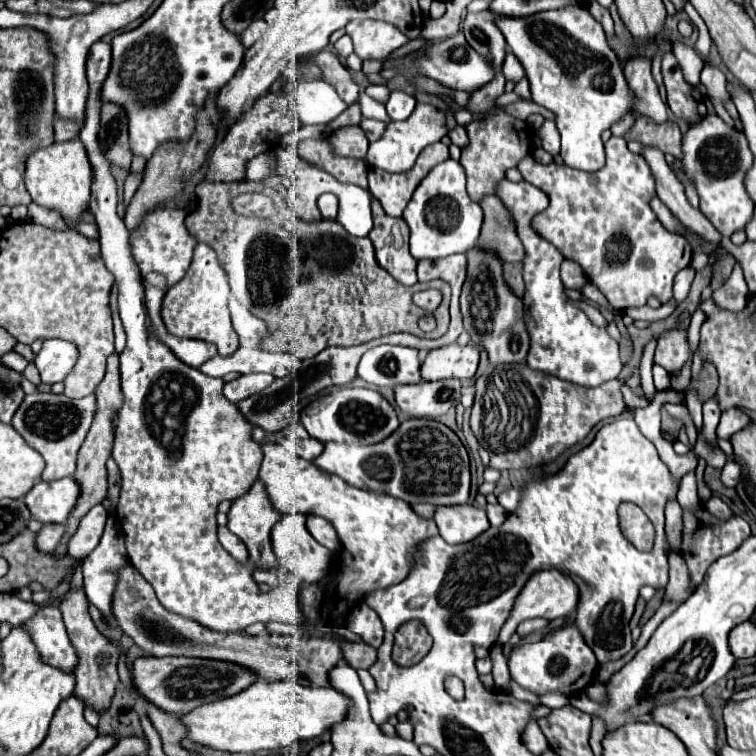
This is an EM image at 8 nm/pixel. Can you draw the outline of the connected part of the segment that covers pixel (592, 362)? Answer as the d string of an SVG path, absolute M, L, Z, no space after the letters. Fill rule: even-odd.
M503 180L499 184L497 196L513 212L517 220L517 234L527 252L523 260L523 278L525 278L523 302L529 310L529 316L535 322L535 324L527 324L531 336L527 364L533 370L553 374L561 380L569 380L579 386L599 386L607 380L617 378L617 374L623 368L617 342L607 334L605 328L595 326L583 310L567 302L563 286L559 286L559 266L563 262L563 254L559 254L559 250L551 242L545 242L531 226L533 216L549 206L547 194L529 182L515 184Z

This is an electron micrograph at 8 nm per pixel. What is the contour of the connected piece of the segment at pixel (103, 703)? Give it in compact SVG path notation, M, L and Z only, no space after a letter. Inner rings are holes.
M75 590L69 592L65 596L65 600L59 604L59 610L63 614L63 622L67 628L67 634L71 638L71 644L75 646L77 652L77 666L75 666L75 678L77 678L77 686L75 686L75 696L79 696L83 702L91 704L97 712L105 710L113 698L113 692L119 684L119 676L117 676L117 662L121 656L121 642L115 646L111 642L111 638L107 638L97 630L95 622L91 620L89 612L87 612L87 598L83 590Z

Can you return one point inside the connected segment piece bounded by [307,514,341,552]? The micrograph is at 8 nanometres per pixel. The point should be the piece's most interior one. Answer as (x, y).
(323, 531)

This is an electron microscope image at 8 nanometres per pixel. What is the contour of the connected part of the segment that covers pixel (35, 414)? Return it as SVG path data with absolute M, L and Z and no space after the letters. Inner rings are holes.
M39 392L39 394L25 396L11 424L45 458L47 466L41 476L43 480L59 480L75 474L79 446L85 440L93 414L95 414L95 394L79 400L71 400L65 394L53 394L53 392L47 392L47 394Z

